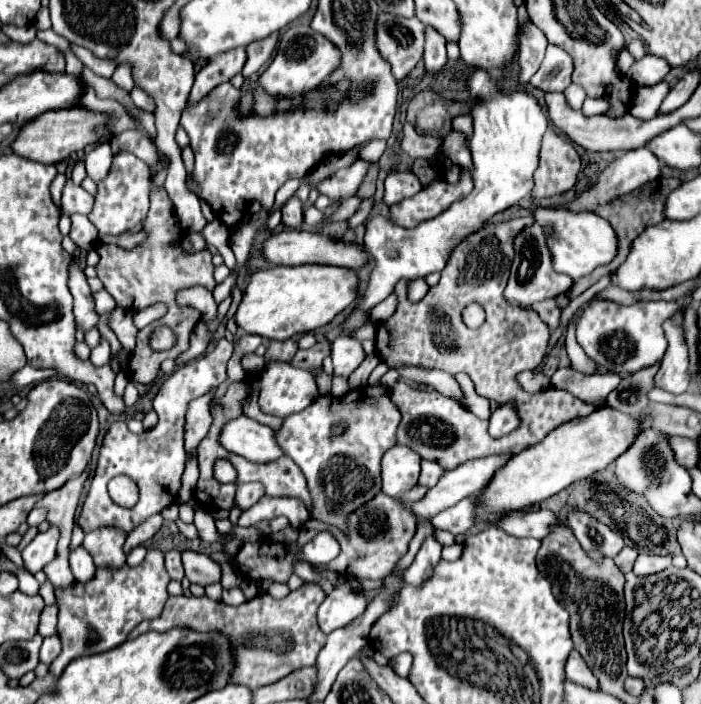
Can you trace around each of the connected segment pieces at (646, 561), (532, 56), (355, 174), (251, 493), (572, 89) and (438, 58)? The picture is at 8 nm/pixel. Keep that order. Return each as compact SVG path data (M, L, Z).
M641 553L635 561L635 567L633 567L633 573L635 575L653 575L653 573L659 573L663 569L667 569L671 565L671 557L659 557L659 555L647 555L647 553Z
M527 17L519 25L519 65L521 65L521 83L527 83L539 69L547 49L547 39L541 29L531 23Z
M359 159L359 161L353 163L351 167L339 169L335 175L327 177L323 183L317 185L317 189L319 189L319 193L325 193L325 195L327 195L329 199L333 199L333 201L351 197L351 195L355 195L359 183L361 183L363 177L367 175L369 167L371 167L369 161Z
M245 483L245 485L237 487L235 505L239 505L245 511L263 497L265 497L265 487L261 487L261 483Z
M571 83L563 93L570 107L577 110L582 108L583 102L586 99L586 93L582 87Z
M425 27L425 69L431 73L437 73L447 65L447 53L445 53L445 37L439 35L439 31L433 31L433 27Z

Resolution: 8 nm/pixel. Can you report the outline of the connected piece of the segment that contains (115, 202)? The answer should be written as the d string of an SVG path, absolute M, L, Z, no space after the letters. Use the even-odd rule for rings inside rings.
M119 153L113 157L113 165L107 179L97 185L99 191L95 197L95 207L89 213L89 221L99 229L99 233L121 235L145 221L149 211L149 177L151 169L135 155Z

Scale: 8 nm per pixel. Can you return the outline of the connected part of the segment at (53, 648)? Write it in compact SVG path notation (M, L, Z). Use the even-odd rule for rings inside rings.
M57 635L45 637L45 639L43 639L43 645L41 645L41 653L39 653L41 663L51 665L51 661L59 655L59 651L61 651L61 641L59 641L59 637L57 637Z

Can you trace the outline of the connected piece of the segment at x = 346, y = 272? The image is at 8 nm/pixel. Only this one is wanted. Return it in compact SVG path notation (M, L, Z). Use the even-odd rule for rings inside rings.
M275 265L251 275L237 309L237 325L251 335L285 341L303 333L311 333L331 323L339 313L351 309L359 299L359 275L353 269L307 265Z

